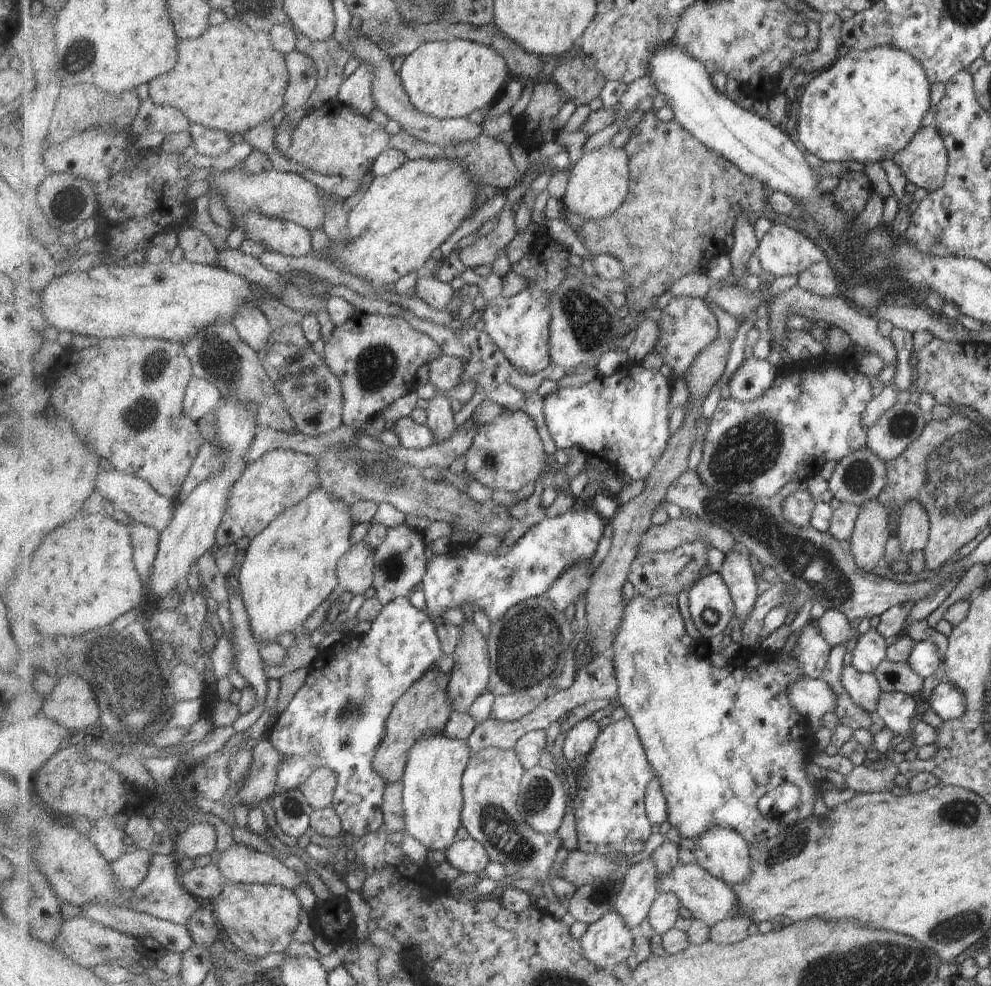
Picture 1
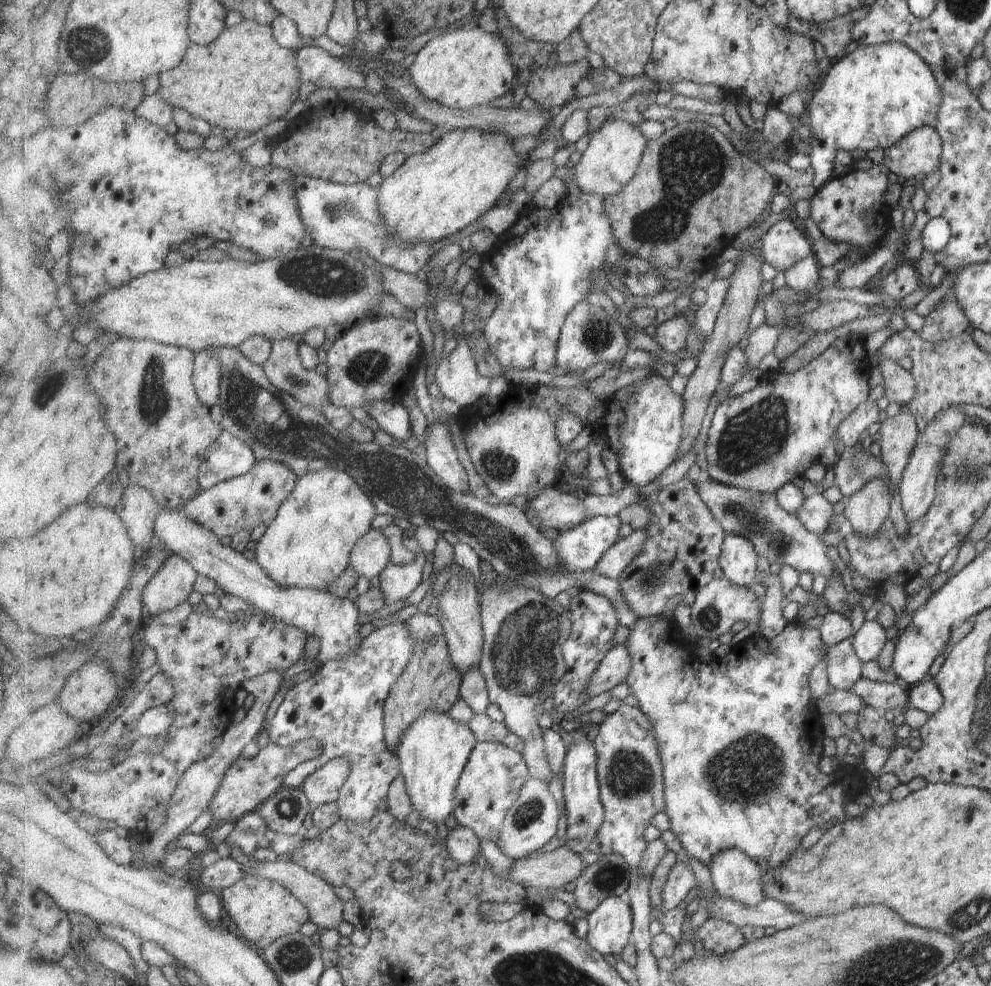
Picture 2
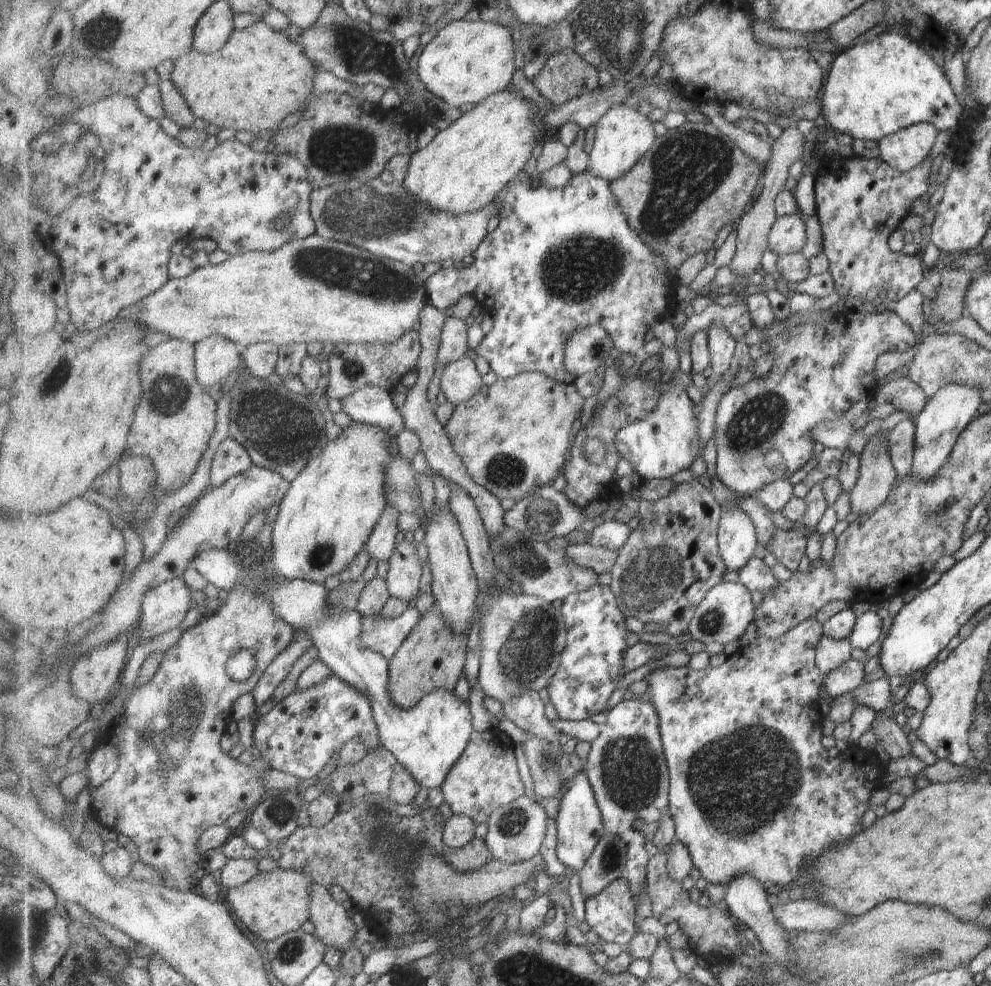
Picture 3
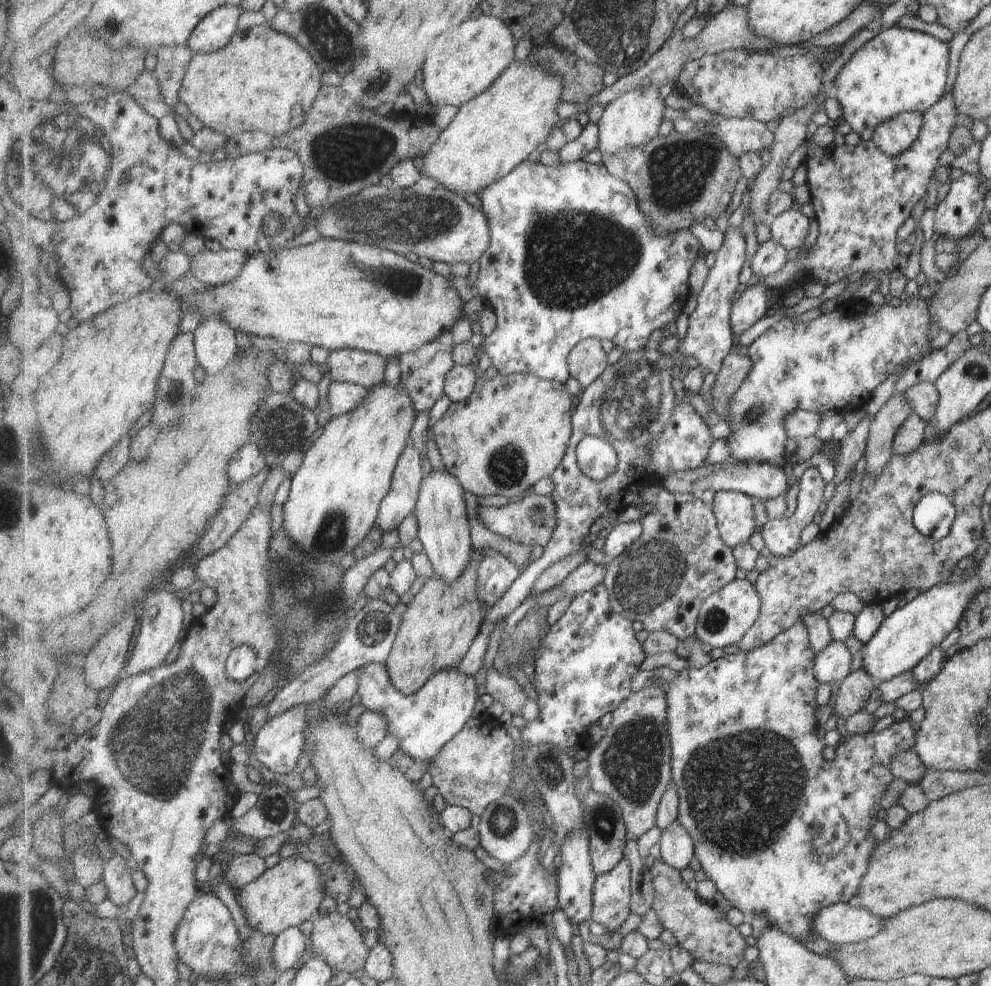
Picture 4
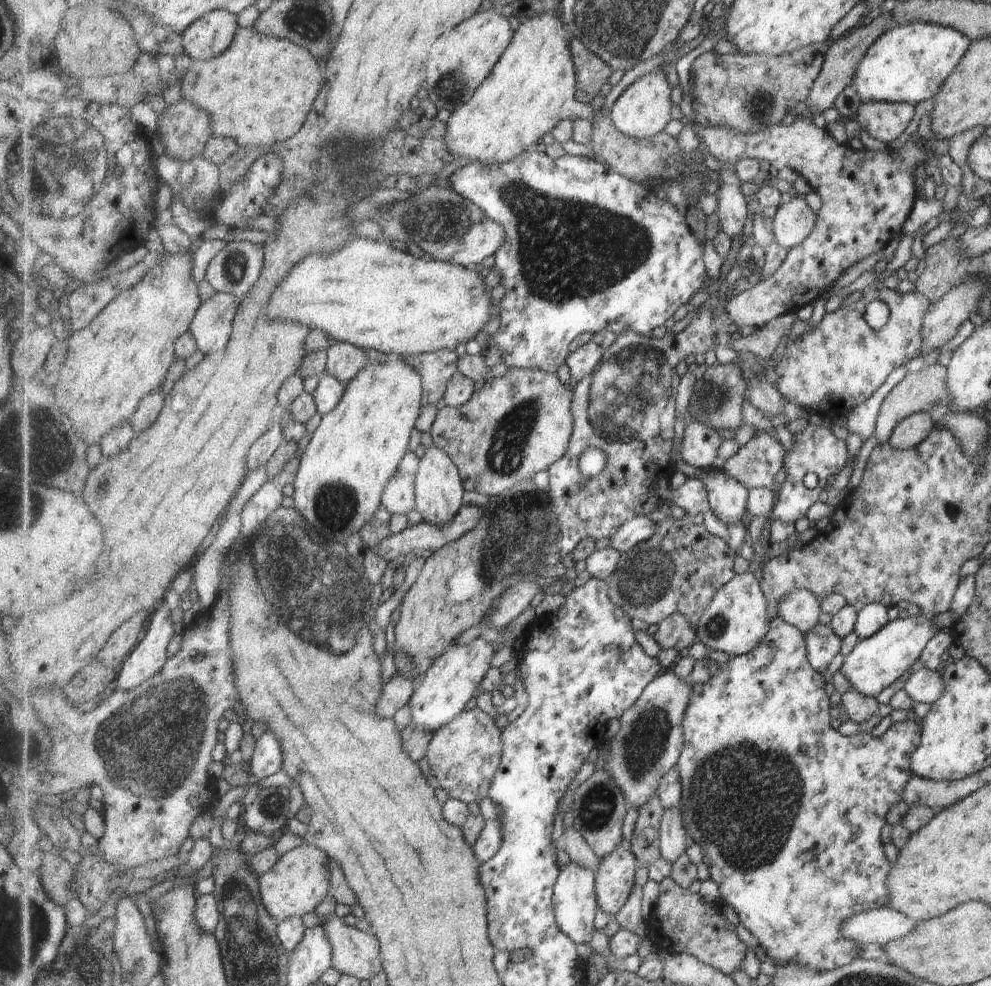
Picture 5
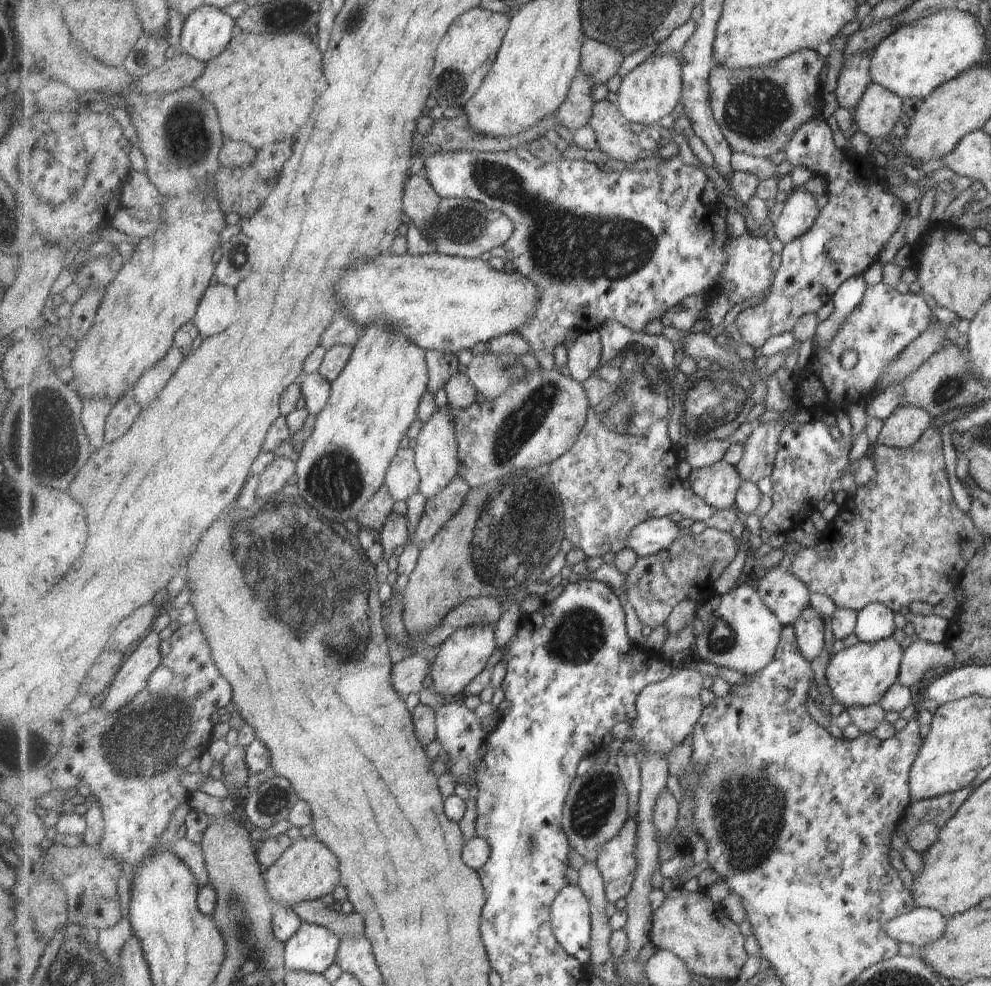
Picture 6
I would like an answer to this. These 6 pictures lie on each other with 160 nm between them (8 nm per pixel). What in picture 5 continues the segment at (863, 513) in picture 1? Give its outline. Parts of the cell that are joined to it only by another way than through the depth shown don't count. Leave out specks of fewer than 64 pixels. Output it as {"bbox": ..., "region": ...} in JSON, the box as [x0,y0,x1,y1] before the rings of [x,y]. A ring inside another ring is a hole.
{"bbox":[874,362,952,446],"region":[[[935,362],[915,372],[906,372],[904,377],[889,391],[889,394],[881,401],[876,421],[874,422],[874,433],[878,444],[881,446],[889,438],[890,432],[901,419],[913,413],[928,413],[933,407],[952,407],[951,399],[948,397],[946,387],[946,368]]]}

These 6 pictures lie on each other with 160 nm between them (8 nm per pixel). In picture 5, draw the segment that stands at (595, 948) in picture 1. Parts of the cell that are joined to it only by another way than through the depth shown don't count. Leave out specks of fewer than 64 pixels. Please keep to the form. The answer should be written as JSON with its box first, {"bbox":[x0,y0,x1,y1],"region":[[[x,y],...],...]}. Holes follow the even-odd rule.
{"bbox":[596,839,638,916],"region":[[[623,839],[617,850],[600,858],[596,875],[596,894],[600,908],[611,916],[617,914],[635,886],[638,858],[632,842]]]}

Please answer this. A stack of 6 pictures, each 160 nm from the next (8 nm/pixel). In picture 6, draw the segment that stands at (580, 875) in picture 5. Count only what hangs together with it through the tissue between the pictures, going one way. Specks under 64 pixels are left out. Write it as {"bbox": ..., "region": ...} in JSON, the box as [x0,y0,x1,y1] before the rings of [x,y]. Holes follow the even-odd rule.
{"bbox":[552,884,592,965],"region":[[[567,884],[555,898],[552,926],[559,943],[583,965],[591,961],[592,922],[590,899],[581,886]]]}

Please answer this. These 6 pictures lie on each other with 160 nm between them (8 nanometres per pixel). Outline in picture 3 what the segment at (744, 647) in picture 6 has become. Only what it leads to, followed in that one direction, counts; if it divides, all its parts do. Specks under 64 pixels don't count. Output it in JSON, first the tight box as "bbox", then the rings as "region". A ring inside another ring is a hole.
{"bbox":[690,581,756,646],"region":[[[723,581],[711,589],[702,604],[698,606],[694,620],[690,622],[690,634],[699,642],[705,644],[719,642],[725,646],[733,640],[738,641],[749,630],[751,622],[756,618],[756,610],[751,590],[741,582]]]}

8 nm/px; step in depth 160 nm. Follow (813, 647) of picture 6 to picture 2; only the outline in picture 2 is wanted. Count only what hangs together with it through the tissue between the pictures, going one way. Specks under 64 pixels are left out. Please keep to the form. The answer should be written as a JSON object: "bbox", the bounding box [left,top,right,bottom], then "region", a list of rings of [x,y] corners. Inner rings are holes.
{"bbox":[849,676,907,713],"region":[[[861,676],[849,691],[857,694],[865,706],[881,713],[888,708],[898,712],[903,706],[907,707],[907,690],[901,683],[880,683]]]}

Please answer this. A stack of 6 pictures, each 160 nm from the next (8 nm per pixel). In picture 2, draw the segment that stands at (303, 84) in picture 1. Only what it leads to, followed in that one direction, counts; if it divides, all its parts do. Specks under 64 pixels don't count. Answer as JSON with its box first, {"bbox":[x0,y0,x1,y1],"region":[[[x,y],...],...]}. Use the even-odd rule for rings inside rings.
{"bbox":[297,47,365,92],"region":[[[303,47],[298,50],[297,62],[300,73],[302,74],[302,82],[315,82],[320,88],[331,88],[335,92],[345,90],[345,88],[354,88],[355,90],[365,89],[365,76],[359,70],[353,68],[351,64],[330,56],[320,47]]]}

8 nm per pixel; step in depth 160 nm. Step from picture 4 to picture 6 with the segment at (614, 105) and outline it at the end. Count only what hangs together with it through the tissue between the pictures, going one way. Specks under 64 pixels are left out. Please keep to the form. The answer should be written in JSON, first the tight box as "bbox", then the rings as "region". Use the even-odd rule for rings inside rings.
{"bbox":[615,54,682,126],"region":[[[676,54],[651,56],[622,80],[615,105],[627,122],[655,126],[661,118],[673,115],[679,102],[682,102],[682,77],[682,64],[679,64]]]}

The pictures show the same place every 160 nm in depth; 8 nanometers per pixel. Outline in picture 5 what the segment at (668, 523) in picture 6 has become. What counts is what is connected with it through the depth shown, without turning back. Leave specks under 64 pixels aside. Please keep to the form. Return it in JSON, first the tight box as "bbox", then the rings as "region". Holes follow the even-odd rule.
{"bbox":[611,515,656,553],"region":[[[639,515],[627,521],[615,534],[611,546],[622,553],[633,550],[639,543],[648,541],[656,533],[656,522],[647,515]]]}

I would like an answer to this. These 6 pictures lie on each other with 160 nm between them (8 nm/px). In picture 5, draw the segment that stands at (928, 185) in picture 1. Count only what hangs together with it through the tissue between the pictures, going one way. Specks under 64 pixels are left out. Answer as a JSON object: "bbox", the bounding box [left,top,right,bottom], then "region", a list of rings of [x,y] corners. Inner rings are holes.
{"bbox":[854,101,914,148],"region":[[[899,101],[860,102],[854,120],[861,131],[881,141],[888,148],[888,142],[897,138],[913,116],[914,105]]]}

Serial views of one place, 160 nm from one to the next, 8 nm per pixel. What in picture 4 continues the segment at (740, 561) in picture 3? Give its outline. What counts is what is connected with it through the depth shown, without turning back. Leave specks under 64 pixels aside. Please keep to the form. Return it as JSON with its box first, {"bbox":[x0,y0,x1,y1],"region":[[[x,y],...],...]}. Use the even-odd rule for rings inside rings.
{"bbox":[713,490,757,550],"region":[[[727,490],[717,491],[713,500],[713,510],[718,519],[718,529],[722,539],[733,550],[747,542],[757,531],[754,500],[746,494]]]}

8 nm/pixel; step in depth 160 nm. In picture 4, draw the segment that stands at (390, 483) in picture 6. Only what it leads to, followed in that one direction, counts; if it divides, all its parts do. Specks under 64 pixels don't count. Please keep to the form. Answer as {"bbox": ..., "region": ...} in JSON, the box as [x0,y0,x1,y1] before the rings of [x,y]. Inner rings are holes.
{"bbox":[376,441,426,532],"region":[[[407,441],[406,449],[394,472],[391,491],[382,500],[378,512],[376,524],[383,532],[397,530],[409,515],[414,514],[426,470],[422,455],[415,449],[413,442]]]}

